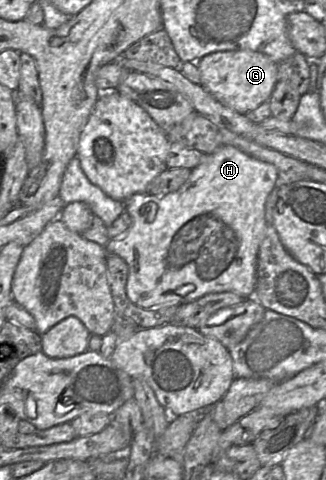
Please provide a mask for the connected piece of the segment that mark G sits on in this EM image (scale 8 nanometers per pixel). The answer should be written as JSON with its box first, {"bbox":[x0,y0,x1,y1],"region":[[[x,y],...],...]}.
{"bbox":[196,50,278,115],"region":[[[249,50],[211,53],[196,63],[201,86],[230,109],[246,115],[266,103],[278,80],[278,64],[268,56]]]}

